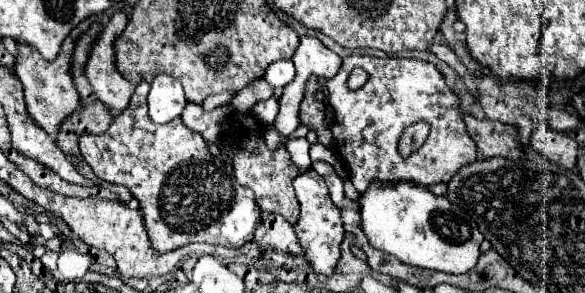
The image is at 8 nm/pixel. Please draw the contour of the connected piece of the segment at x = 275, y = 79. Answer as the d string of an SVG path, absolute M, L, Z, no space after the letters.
M281 60L281 62L273 62L267 72L265 72L265 80L273 86L273 88L283 88L287 86L295 76L295 68L291 60Z

